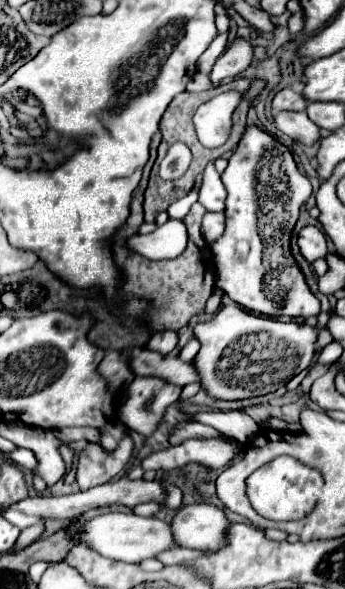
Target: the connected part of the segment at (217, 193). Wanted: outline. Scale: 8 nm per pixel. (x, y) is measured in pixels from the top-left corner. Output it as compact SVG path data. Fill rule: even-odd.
M218 171L204 173L198 201L206 207L206 211L224 211L224 199L226 199L226 189L220 181Z

